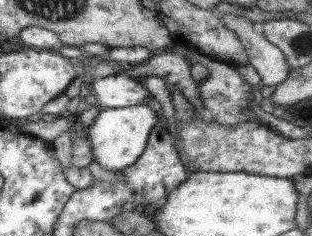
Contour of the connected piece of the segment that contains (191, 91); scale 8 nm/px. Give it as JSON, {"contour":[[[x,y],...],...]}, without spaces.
{"contour":[[[170,51],[162,55],[152,55],[145,63],[138,66],[125,66],[125,75],[160,76],[166,83],[172,84],[182,92],[190,105],[199,100],[199,83],[190,75],[191,61],[182,54]]]}

